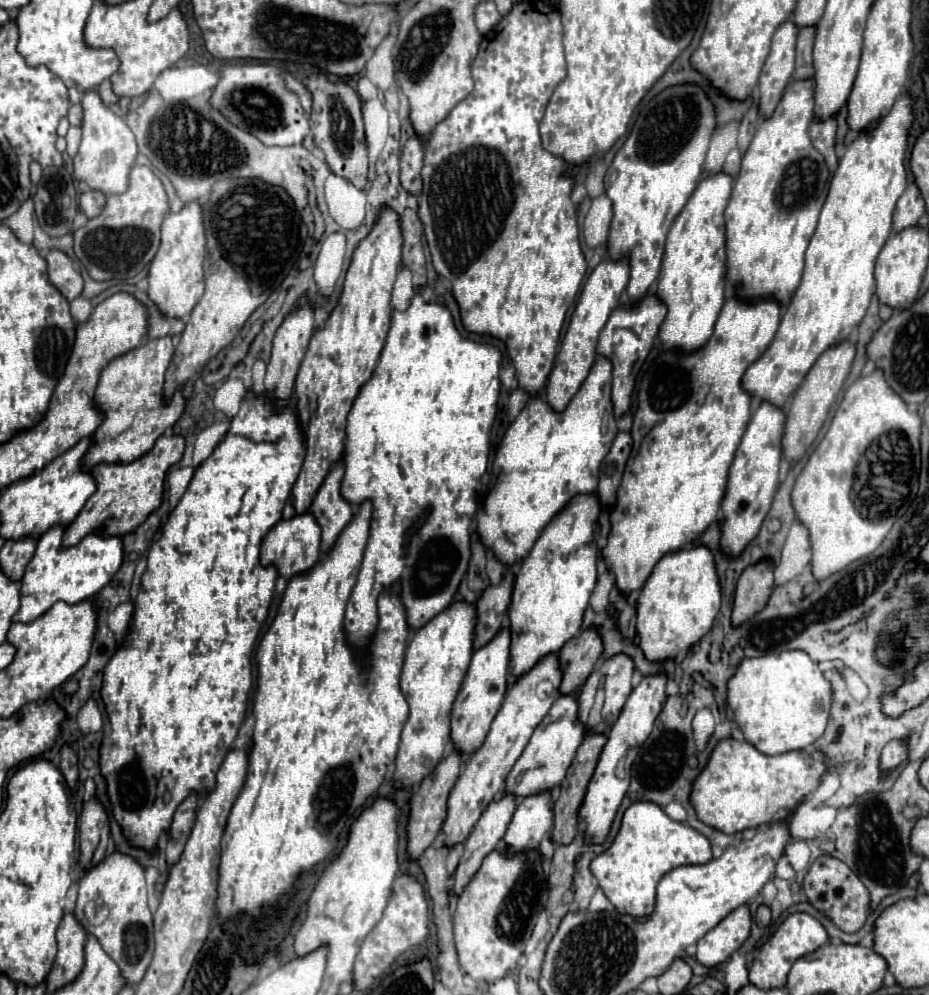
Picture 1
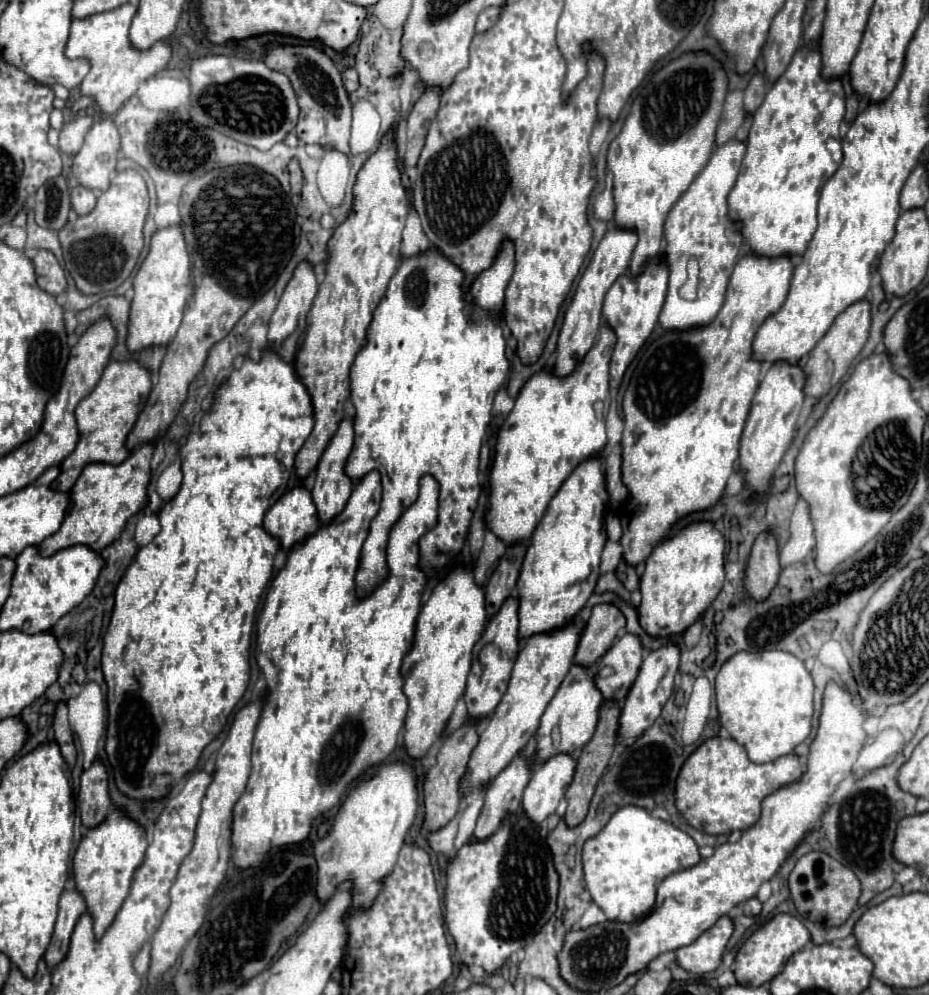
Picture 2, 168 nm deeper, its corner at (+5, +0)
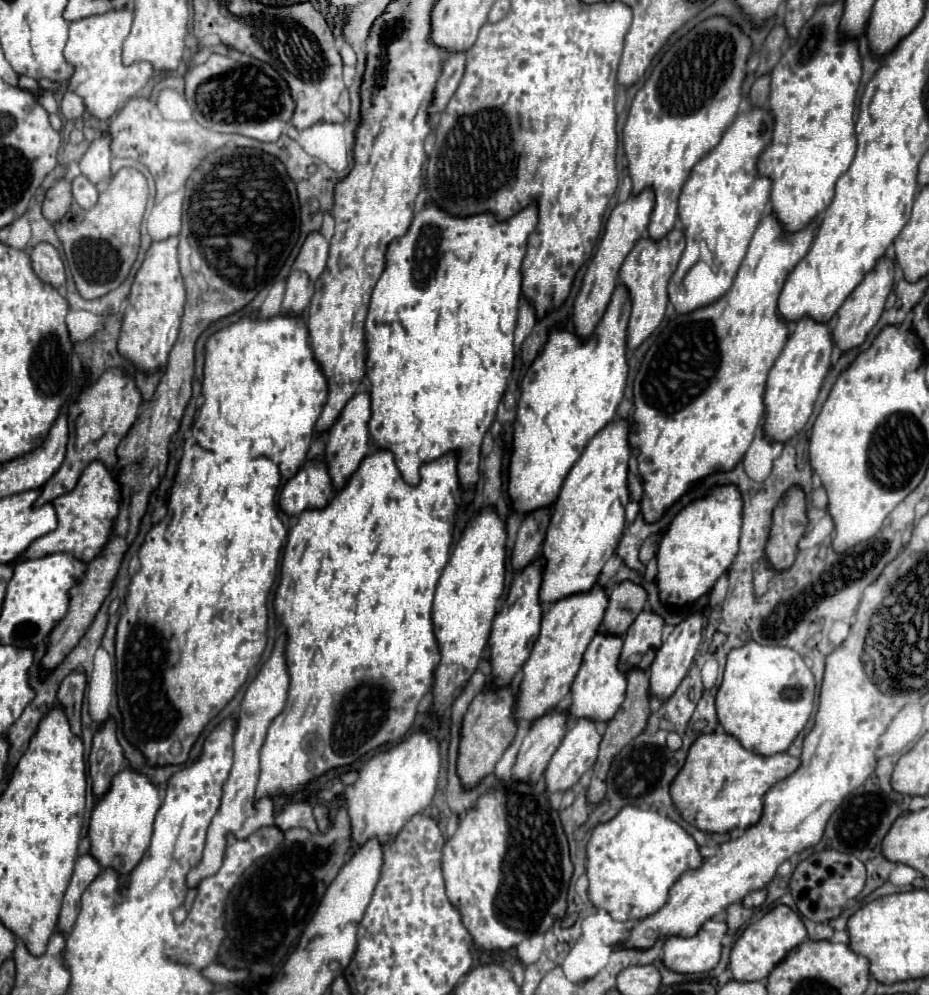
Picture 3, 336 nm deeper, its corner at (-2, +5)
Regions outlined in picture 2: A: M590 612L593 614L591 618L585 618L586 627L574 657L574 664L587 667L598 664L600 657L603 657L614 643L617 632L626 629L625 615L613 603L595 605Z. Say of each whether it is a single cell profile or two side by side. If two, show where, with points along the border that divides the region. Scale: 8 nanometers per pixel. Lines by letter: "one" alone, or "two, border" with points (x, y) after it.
A: one

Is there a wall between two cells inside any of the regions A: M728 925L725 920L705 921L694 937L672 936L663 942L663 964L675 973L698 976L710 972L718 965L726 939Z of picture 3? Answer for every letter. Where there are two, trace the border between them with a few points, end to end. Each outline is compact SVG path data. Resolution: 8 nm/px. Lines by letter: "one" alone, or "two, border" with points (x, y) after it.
A: one

